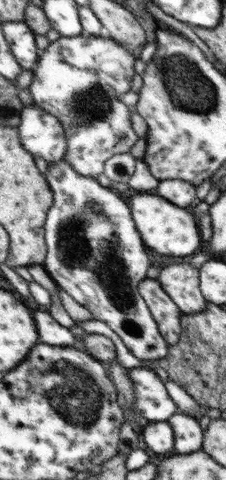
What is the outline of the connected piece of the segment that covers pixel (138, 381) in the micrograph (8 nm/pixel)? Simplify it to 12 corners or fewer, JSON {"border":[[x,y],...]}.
{"border":[[130,368],[134,412],[149,423],[179,412],[153,370]]}

